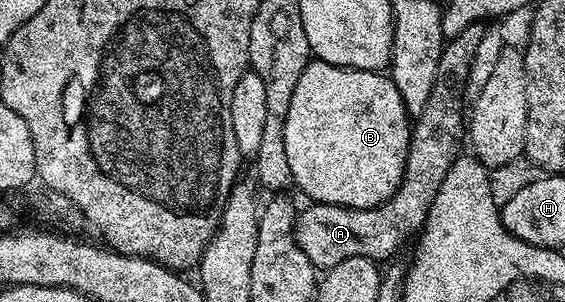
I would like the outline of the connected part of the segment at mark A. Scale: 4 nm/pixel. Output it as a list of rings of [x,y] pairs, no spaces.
[[[474,22],[469,24],[469,28],[457,32],[457,36],[444,41],[441,60],[437,64],[437,80],[433,80],[433,92],[429,92],[429,100],[425,104],[425,108],[421,108],[421,112],[414,115],[413,118],[411,147],[407,153],[403,183],[395,189],[394,196],[382,202],[380,206],[370,206],[364,210],[358,210],[352,206],[330,206],[321,202],[308,205],[308,210],[300,209],[298,211],[295,220],[295,239],[301,252],[305,252],[305,256],[309,256],[309,260],[315,265],[316,271],[332,270],[334,266],[341,264],[341,260],[353,260],[353,256],[372,260],[387,258],[406,240],[407,233],[415,236],[423,229],[425,220],[429,216],[429,208],[433,204],[445,176],[455,163],[460,161],[459,149],[465,146],[465,95],[463,89],[471,71],[473,56],[477,56],[477,48],[484,29],[483,22]]]

